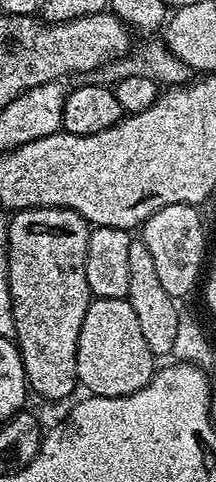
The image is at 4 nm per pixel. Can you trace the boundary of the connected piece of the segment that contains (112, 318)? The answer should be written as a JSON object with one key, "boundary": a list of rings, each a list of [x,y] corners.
{"boundary":[[[93,298],[87,306],[77,347],[77,382],[91,396],[119,398],[143,390],[155,375],[155,357],[139,330],[129,299]]]}

